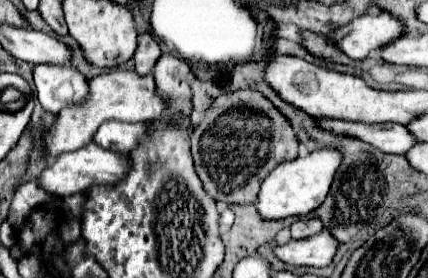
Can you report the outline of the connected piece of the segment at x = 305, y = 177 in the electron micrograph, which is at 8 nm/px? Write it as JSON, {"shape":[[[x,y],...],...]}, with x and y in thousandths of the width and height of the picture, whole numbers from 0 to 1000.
{"shape":[[[757,522],[757,529],[720,550],[715,565],[696,565],[687,579],[654,586],[612,658],[603,730],[598,730],[607,773],[621,788],[664,788],[678,773],[715,773],[715,766],[734,759],[738,745],[748,745],[771,687],[785,615],[799,594],[799,572],[804,572],[804,558],[790,529]]]}

